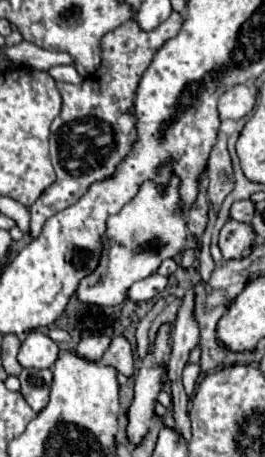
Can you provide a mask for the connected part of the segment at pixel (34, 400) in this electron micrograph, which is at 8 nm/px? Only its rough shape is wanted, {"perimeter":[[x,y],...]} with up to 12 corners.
{"perimeter":[[26,368],[18,376],[34,412],[48,402],[52,372]]}

